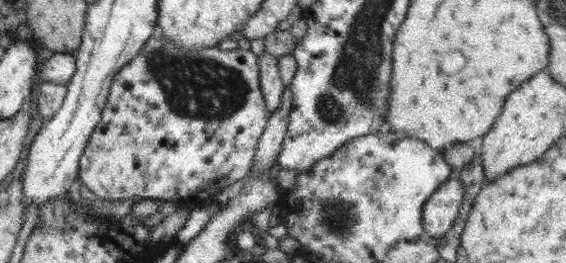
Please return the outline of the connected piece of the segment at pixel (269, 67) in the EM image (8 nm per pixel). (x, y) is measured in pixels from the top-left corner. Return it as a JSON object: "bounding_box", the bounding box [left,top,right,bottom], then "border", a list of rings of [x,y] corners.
{"bounding_box":[258,51,286,116],"border":[[[266,51],[258,58],[261,94],[263,94],[269,116],[277,110],[277,106],[281,106],[283,90],[286,88],[279,75],[278,62],[277,56]]]}

